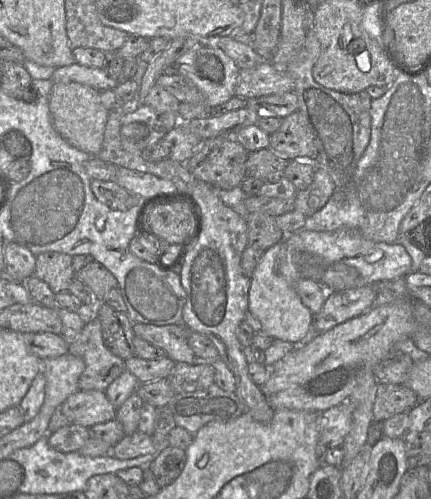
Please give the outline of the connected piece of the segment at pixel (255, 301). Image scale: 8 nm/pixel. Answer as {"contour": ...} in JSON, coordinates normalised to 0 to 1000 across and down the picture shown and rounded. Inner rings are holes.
{"contour":[[[789,457],[777,463],[754,465],[694,461],[675,469],[664,469],[652,483],[613,503],[592,535],[578,579],[575,623],[606,645],[610,665],[624,675],[668,683],[682,691],[696,691],[719,675],[719,659],[729,639],[726,629],[701,607],[684,581],[687,567],[701,557],[696,545],[696,511],[701,507],[722,507],[763,529],[794,525],[807,533],[821,535],[852,569],[907,563],[940,555],[954,545],[954,515],[937,493],[923,487],[898,489],[863,483],[845,475],[828,459]]]}

